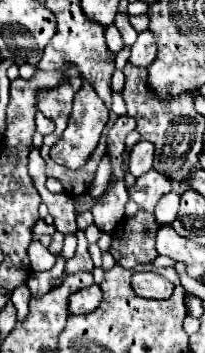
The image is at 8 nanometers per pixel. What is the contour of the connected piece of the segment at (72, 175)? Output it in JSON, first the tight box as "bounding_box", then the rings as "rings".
{"bounding_box":[41,128,107,196],"rings":[[[57,128],[55,132],[57,132],[57,134],[45,136],[45,142],[43,142],[43,148],[41,148],[41,156],[43,156],[45,164],[47,164],[47,176],[57,178],[57,180],[63,184],[63,188],[65,188],[67,194],[71,194],[71,196],[81,196],[81,194],[85,194],[85,192],[89,190],[89,186],[91,186],[91,182],[93,182],[93,178],[95,178],[95,170],[97,170],[97,164],[99,164],[103,152],[105,152],[107,140],[105,140],[105,136],[101,138],[101,148],[95,150],[95,158],[91,158],[91,162],[87,162],[87,166],[83,166],[83,168],[79,168],[79,170],[67,170],[67,168],[55,164],[55,162],[49,158],[49,148],[51,148],[53,142],[59,138],[59,128]]]}

